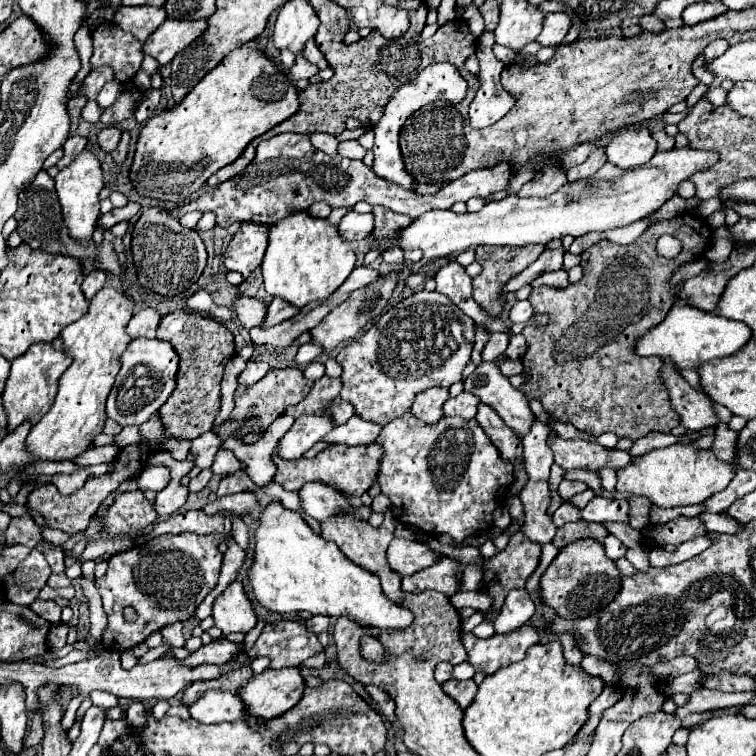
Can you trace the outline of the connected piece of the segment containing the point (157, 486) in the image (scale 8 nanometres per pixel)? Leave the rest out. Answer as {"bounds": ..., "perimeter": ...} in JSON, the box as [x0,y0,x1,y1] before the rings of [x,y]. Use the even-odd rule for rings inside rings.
{"bounds":[137,464,171,492],"perimeter":[[[157,464],[157,466],[147,466],[147,468],[141,472],[137,484],[139,484],[139,490],[141,490],[141,492],[145,492],[145,490],[155,490],[155,492],[159,492],[159,490],[163,490],[163,488],[169,484],[169,480],[171,480],[169,468]]]}

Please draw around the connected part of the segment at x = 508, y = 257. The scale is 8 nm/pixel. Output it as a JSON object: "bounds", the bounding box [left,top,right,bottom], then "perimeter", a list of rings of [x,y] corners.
{"bounds":[473,244,545,316],"perimeter":[[[529,244],[529,246],[521,246],[521,248],[499,248],[499,246],[477,246],[475,254],[477,254],[477,262],[483,266],[483,272],[473,278],[473,296],[475,300],[493,316],[499,316],[499,312],[503,310],[503,296],[499,296],[499,288],[503,288],[503,284],[507,280],[511,280],[511,276],[519,274],[523,268],[527,268],[529,264],[533,264],[535,258],[541,256],[541,252],[545,250],[545,244]]]}

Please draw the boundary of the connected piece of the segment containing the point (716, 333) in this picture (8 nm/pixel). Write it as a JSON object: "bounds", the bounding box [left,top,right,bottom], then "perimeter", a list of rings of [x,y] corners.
{"bounds":[635,304,751,368],"perimeter":[[[675,304],[665,320],[651,328],[635,342],[635,354],[639,356],[657,356],[661,360],[669,360],[675,368],[697,368],[699,364],[711,358],[723,358],[735,354],[739,348],[747,344],[751,338],[751,330],[743,322],[733,322],[729,318],[707,314],[687,304]]]}

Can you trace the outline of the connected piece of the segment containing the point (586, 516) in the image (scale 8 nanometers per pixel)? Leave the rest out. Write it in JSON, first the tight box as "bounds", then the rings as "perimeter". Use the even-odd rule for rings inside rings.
{"bounds":[581,496,629,522],"perimeter":[[[597,496],[581,510],[581,516],[587,522],[627,522],[629,520],[627,510],[629,510],[627,500],[609,500]]]}

